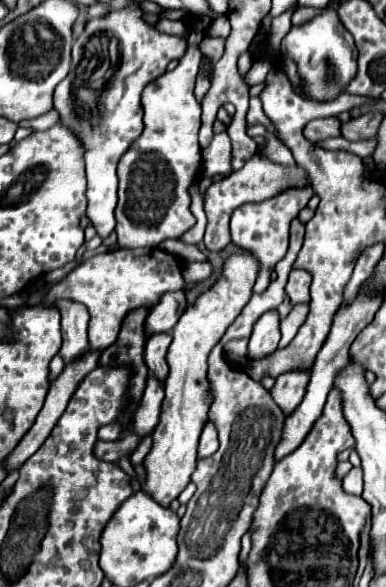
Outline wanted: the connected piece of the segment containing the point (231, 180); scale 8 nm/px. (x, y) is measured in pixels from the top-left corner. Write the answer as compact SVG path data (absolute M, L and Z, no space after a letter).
M255 151L251 161L247 159L247 163L239 171L233 171L231 175L227 175L223 179L213 181L205 189L205 213L207 213L207 229L205 229L205 239L203 239L205 247L211 251L217 251L217 249L223 249L231 241L229 217L237 207L241 207L245 203L261 203L261 201L277 197L289 189L303 189L309 185L311 185L309 173L299 163L281 165L281 163L269 161L267 157L261 157L259 151Z

